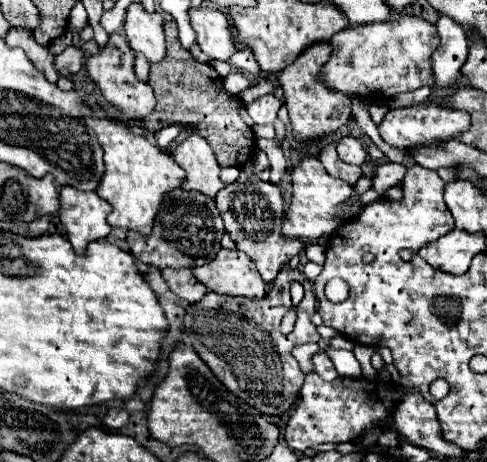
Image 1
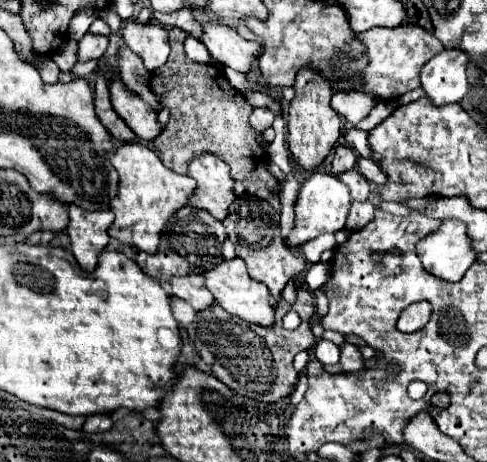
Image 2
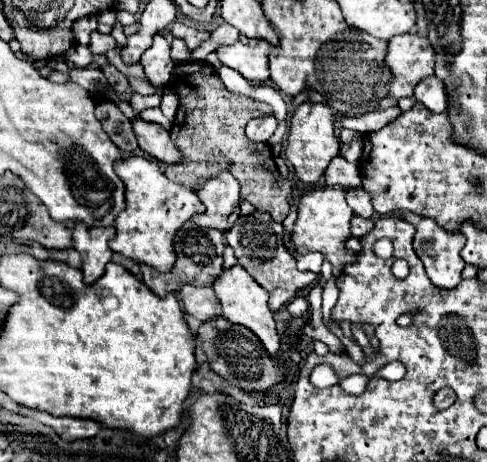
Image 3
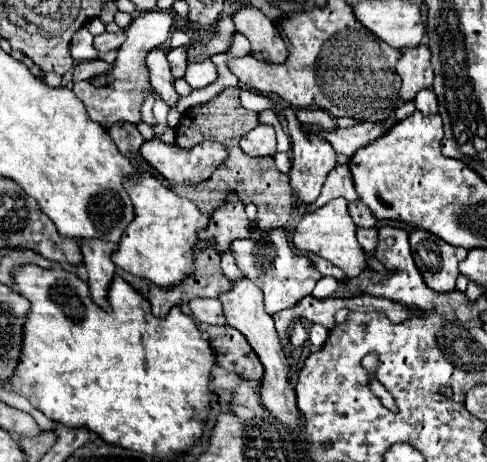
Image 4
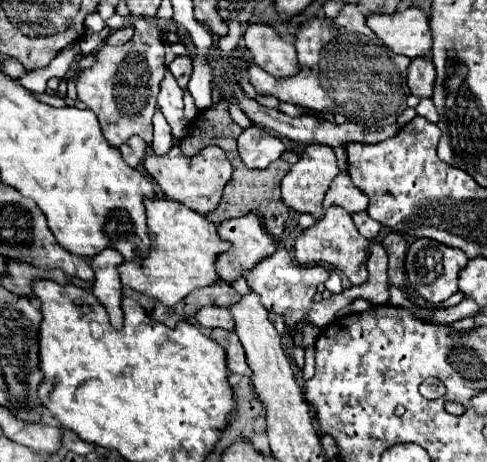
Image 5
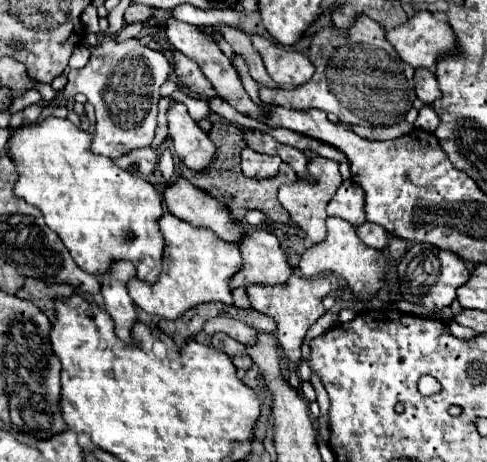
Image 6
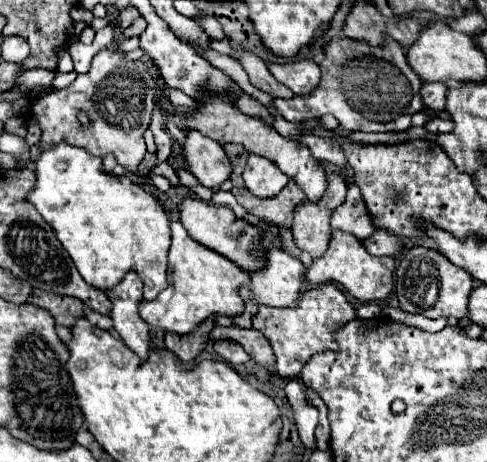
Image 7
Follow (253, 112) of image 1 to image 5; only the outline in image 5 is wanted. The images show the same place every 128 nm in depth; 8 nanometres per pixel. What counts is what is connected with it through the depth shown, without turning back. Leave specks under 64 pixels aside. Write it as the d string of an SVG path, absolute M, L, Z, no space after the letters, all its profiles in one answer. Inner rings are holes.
M250 126L238 138L238 152L246 168L264 170L274 160L278 160L284 150L286 150L284 142L266 132L264 128Z

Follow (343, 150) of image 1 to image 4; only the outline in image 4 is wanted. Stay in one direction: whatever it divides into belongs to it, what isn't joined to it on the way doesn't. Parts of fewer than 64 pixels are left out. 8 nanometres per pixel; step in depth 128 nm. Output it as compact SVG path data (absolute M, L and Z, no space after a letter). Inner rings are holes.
M338 164L326 178L324 182L324 188L322 188L322 194L318 196L318 200L314 204L310 204L306 208L306 212L312 212L312 210L318 210L322 208L324 204L328 204L330 200L334 198L346 198L346 202L356 202L358 200L358 194L354 190L354 184L352 184L352 174L350 174L350 168L348 164Z

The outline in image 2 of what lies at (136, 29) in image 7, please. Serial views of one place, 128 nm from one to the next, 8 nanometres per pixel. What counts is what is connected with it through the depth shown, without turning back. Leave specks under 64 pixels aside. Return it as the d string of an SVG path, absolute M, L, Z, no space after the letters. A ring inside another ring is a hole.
M88 32L78 42L78 60L90 60L90 58L102 58L108 48L108 36L98 36Z

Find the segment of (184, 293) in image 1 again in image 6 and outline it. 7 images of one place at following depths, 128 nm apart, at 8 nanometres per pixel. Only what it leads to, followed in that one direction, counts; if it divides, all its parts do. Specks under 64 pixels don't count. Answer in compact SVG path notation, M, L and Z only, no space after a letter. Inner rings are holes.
M218 316L216 320L208 320L208 324L204 326L204 332L210 336L216 332L224 332L242 344L256 344L256 330L252 330L250 326L246 326L244 322L238 322L234 318Z

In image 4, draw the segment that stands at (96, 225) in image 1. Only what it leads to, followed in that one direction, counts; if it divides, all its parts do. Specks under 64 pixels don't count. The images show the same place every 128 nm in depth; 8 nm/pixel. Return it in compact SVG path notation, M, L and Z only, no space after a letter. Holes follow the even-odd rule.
M82 240L80 242L84 254L84 266L88 270L88 286L92 300L110 312L108 304L108 288L114 280L116 266L112 264L112 254L118 250L112 242L104 244L104 240Z

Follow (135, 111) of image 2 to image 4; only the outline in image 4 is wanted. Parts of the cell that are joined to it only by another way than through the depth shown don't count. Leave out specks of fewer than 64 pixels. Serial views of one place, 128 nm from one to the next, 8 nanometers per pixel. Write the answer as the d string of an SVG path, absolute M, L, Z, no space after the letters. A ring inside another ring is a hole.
M150 140L150 142L144 142L142 144L140 154L170 184L188 184L188 186L196 186L200 182L210 180L212 172L228 158L226 148L222 148L218 142L210 142L210 140L204 142L204 144L194 146L188 152L184 148L180 148L178 144L164 144L160 140Z

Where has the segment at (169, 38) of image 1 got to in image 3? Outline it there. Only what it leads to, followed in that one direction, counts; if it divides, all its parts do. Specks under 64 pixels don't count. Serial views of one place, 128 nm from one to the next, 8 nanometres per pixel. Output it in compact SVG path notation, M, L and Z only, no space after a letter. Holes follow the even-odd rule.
M206 62L192 64L192 70L182 68L180 72L180 78L176 82L170 82L170 88L176 90L180 98L170 136L172 142L180 148L184 160L176 166L164 166L164 174L172 182L198 192L206 180L226 170L242 184L242 200L254 204L258 212L268 212L272 220L282 222L290 212L288 196L292 192L292 182L278 174L270 146L250 142L244 134L244 128L252 118L270 116L274 114L274 110L264 102L228 92L222 80L216 76L214 68Z

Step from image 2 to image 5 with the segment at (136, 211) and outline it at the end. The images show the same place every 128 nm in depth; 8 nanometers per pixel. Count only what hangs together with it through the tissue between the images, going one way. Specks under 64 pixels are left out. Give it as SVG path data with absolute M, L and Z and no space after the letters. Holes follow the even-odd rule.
M166 198L146 200L146 216L152 248L146 258L124 262L118 268L124 286L172 308L196 288L212 286L218 282L218 272L214 266L216 258L228 252L232 244L218 236L212 222L208 222L198 212L184 208L182 204L168 202Z

